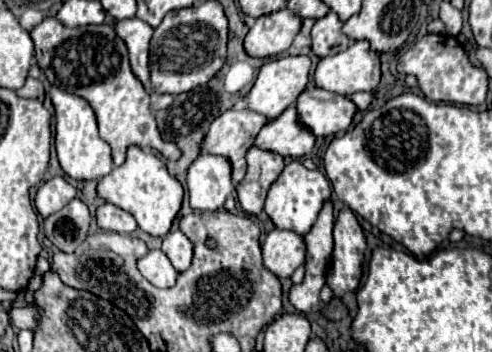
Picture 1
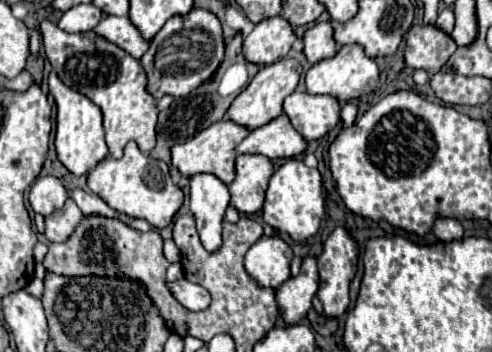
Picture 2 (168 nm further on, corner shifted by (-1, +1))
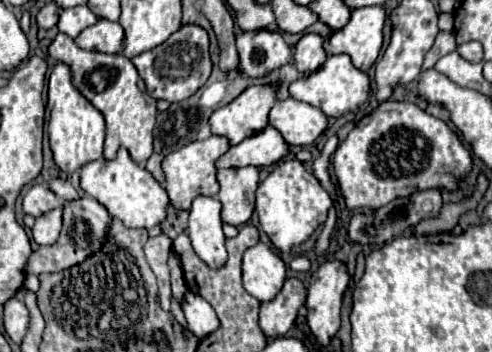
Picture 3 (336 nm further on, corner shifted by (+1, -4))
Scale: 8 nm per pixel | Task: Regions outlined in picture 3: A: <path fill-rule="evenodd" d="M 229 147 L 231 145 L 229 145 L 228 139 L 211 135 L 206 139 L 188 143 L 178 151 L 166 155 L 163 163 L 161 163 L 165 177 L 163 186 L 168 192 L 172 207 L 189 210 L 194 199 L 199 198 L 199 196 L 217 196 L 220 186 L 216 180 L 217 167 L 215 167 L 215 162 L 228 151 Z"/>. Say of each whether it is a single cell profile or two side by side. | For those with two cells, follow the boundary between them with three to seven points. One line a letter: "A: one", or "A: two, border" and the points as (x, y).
A: one

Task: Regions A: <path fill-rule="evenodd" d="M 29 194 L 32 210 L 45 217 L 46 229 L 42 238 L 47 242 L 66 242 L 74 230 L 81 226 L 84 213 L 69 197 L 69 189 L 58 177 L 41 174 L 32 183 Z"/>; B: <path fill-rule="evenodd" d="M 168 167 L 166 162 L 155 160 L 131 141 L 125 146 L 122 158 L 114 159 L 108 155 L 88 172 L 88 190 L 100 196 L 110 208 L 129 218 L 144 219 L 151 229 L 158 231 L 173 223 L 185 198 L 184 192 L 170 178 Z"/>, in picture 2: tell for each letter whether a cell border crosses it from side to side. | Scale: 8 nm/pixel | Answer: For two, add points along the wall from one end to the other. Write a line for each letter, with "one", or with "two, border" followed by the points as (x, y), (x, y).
A: two, border (69, 197), (62, 207), (45, 217)
B: one

